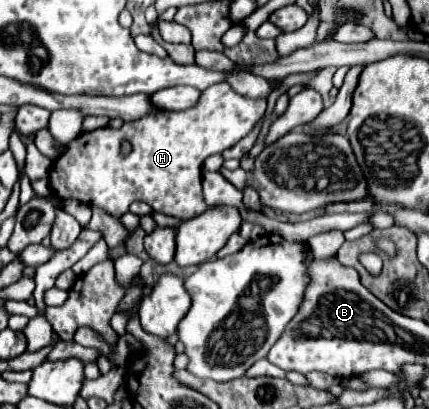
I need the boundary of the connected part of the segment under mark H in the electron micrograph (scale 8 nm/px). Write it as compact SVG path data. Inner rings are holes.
M216 83L202 92L196 103L196 107L186 111L165 111L157 115L146 115L130 123L115 129L102 127L88 133L80 133L70 145L62 147L62 155L52 163L50 169L50 187L52 193L60 199L76 199L84 205L96 205L108 211L114 217L122 217L128 211L128 205L134 201L148 203L154 211L178 217L178 219L190 219L206 209L204 197L202 197L202 163L206 157L214 153L222 153L236 145L242 137L246 137L256 121L266 113L266 99L249 99L232 90L226 83ZM122 141L128 141L132 145L132 151L128 155L122 155Z

